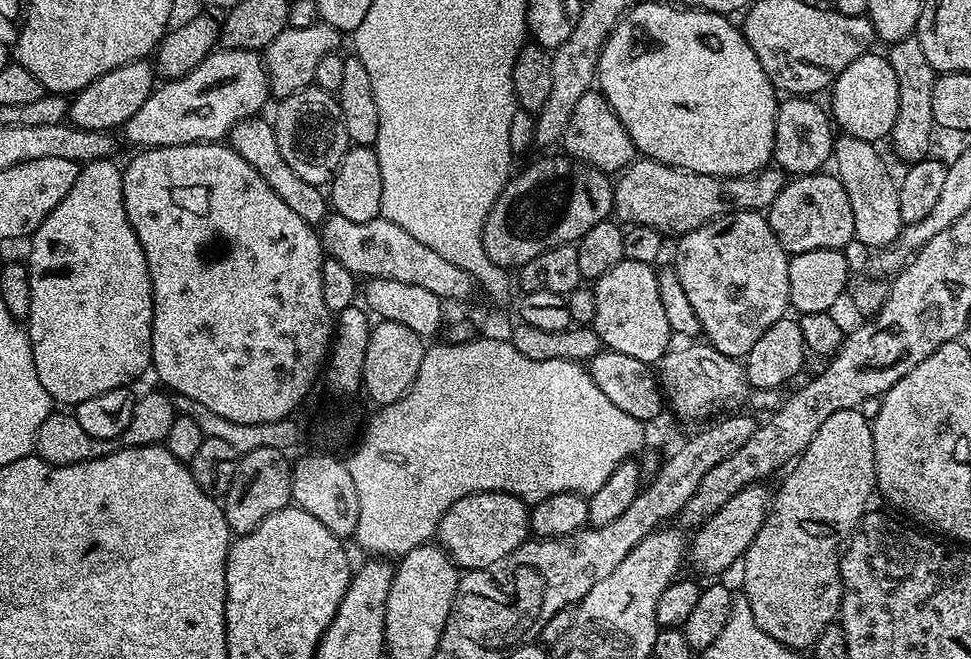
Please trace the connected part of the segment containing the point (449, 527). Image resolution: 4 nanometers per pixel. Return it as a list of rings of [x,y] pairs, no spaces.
[[[479,492],[458,498],[442,518],[438,543],[461,570],[494,566],[529,539],[529,511],[528,504],[505,492]]]

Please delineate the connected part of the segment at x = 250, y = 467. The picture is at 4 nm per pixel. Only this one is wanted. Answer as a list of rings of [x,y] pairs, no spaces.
[[[258,449],[241,455],[236,465],[234,482],[222,497],[224,517],[229,533],[236,536],[250,534],[264,519],[278,510],[289,507],[292,500],[292,464],[283,451]]]

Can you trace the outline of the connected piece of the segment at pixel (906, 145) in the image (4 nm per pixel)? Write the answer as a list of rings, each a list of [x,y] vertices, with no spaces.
[[[915,35],[907,36],[891,44],[886,55],[894,70],[894,78],[898,78],[898,118],[894,118],[894,126],[890,133],[892,148],[904,159],[904,162],[923,160],[929,155],[928,147],[932,144],[932,132],[934,133],[933,91],[938,74],[932,69],[930,62],[926,62],[922,42],[918,42]]]

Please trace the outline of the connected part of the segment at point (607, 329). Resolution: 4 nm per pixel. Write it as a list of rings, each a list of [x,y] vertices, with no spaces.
[[[623,260],[614,266],[614,270],[606,270],[602,278],[594,282],[594,322],[591,327],[595,329],[601,345],[610,351],[617,351],[618,354],[628,354],[638,358],[649,366],[661,361],[670,351],[671,340],[674,340],[674,333],[670,330],[670,322],[666,322],[666,313],[662,307],[662,298],[658,295],[657,269],[650,264],[642,262],[630,262]]]

